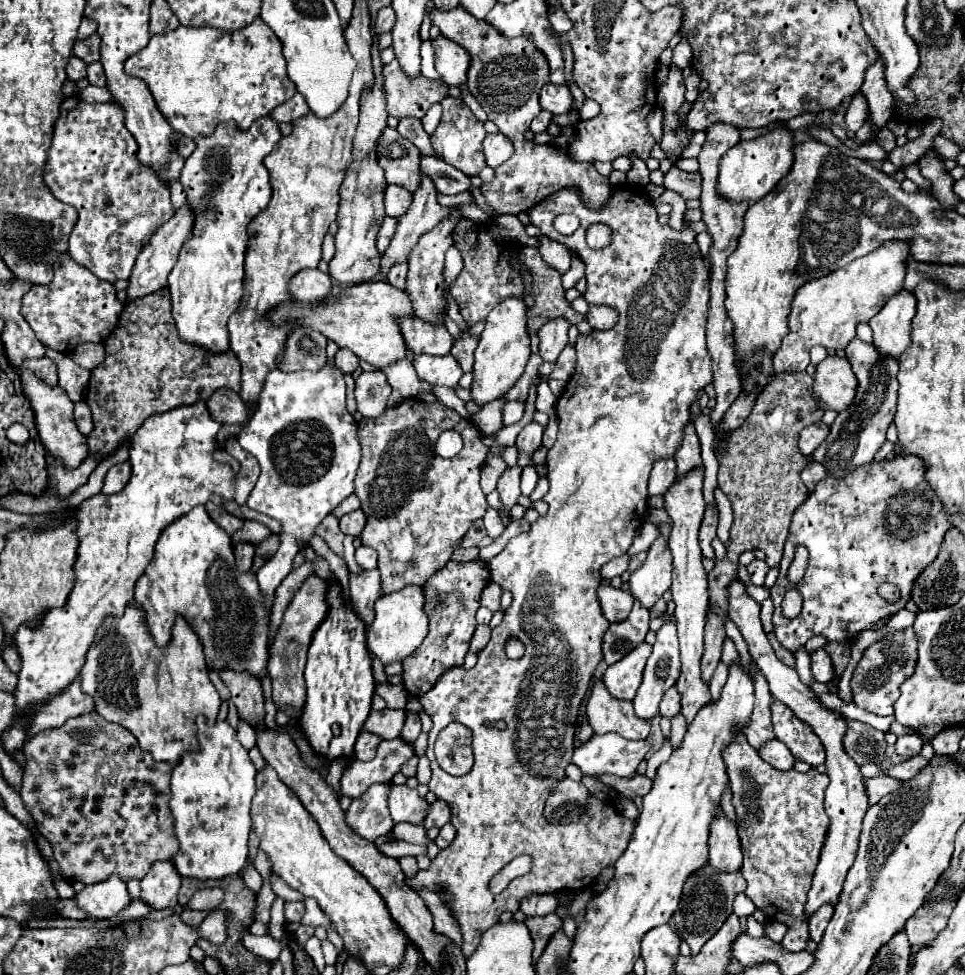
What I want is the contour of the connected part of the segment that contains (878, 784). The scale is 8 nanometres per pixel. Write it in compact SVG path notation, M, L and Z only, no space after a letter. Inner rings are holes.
M873 777L873 779L865 779L865 787L867 787L867 795L869 795L869 805L875 805L881 797L885 797L887 793L893 793L895 789L901 789L903 781L893 779L893 777Z

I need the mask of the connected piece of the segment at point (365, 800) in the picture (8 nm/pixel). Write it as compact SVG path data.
M391 783L371 785L363 797L353 799L351 807L345 811L347 825L363 839L375 841L377 837L389 833L393 829L393 819L387 809L387 797L391 791Z

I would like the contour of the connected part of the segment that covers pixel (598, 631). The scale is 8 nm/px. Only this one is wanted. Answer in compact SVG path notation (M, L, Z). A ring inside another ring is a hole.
M615 187L611 191L611 201L607 201L603 209L587 209L587 203L579 197L577 189L561 189L531 207L529 221L539 227L543 235L557 239L583 259L587 267L585 301L613 307L619 313L619 321L609 331L591 331L591 335L579 335L577 339L575 375L567 381L567 387L557 401L559 435L547 453L549 491L543 497L549 505L547 515L531 523L527 533L513 537L505 549L489 561L491 579L513 595L511 607L505 611L501 625L493 629L491 641L477 653L479 661L473 669L465 669L463 665L447 669L435 687L419 697L419 703L433 719L429 747L425 751L433 769L429 789L449 803L451 823L457 829L457 835L453 843L431 861L429 869L419 871L415 879L407 879L407 885L433 891L441 885L451 895L451 911L461 927L465 957L477 949L481 935L499 921L501 913L517 913L519 903L527 895L589 887L605 867L611 867L621 857L631 839L635 823L617 815L617 811L603 801L589 801L585 815L581 815L578 822L562 825L545 821L543 807L553 787L565 779L565 767L573 757L579 707L591 687L597 665L603 661L601 639L609 629L609 621L603 617L597 597L601 585L599 569L629 549L643 525L639 519L645 519L647 513L647 479L653 463L675 455L683 441L683 429L691 419L689 409L697 399L699 389L713 381L711 357L705 345L709 273L705 257L699 253L695 231L687 219L683 221L681 231L661 225L645 189ZM559 213L575 213L579 217L581 225L573 235L555 231L553 217ZM591 223L605 223L613 229L613 241L607 247L587 247L585 231ZM509 635L517 635L525 643L525 655L517 661L509 659L503 651ZM451 721L459 721L473 731L475 763L471 771L461 777L445 773L433 755L437 733ZM495 721L505 721L507 727L493 729L487 725ZM523 853L533 857L531 873L515 877L505 891L493 895L489 891L491 877L513 857Z

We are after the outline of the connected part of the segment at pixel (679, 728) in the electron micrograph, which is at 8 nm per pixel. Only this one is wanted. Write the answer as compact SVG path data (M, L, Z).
M679 712L670 721L671 721L671 736L669 739L673 749L675 750L677 749L677 747L679 747L679 745L681 745L683 741L683 737L687 731L686 728L687 723L681 712Z

